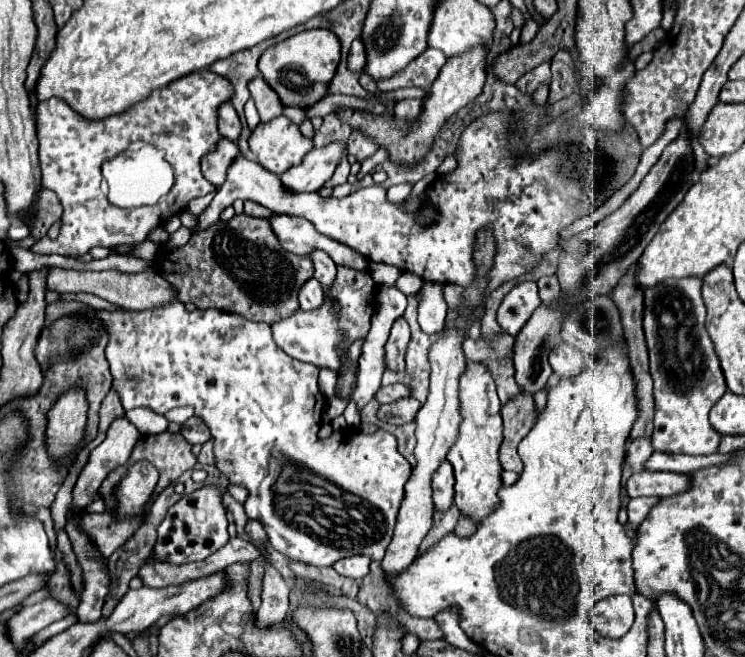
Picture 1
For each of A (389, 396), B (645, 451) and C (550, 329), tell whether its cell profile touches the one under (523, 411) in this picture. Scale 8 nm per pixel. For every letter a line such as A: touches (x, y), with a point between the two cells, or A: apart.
A: apart
B: apart
C: touches (526, 392)

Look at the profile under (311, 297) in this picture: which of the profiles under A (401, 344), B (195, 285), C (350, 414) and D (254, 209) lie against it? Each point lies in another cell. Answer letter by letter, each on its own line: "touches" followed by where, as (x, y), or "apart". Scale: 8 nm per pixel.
A: apart
B: touches (298, 290)
C: apart
D: apart

